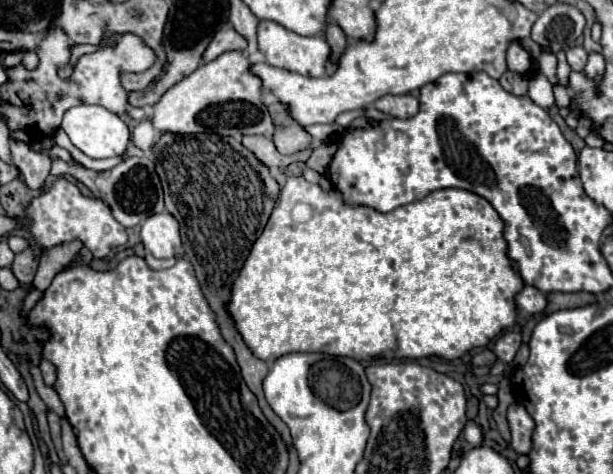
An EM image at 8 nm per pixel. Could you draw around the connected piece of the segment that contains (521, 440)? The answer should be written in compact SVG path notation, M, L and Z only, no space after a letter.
M512 403L508 407L508 423L512 431L512 447L516 449L516 453L530 453L534 419L528 415L528 411L522 405Z

